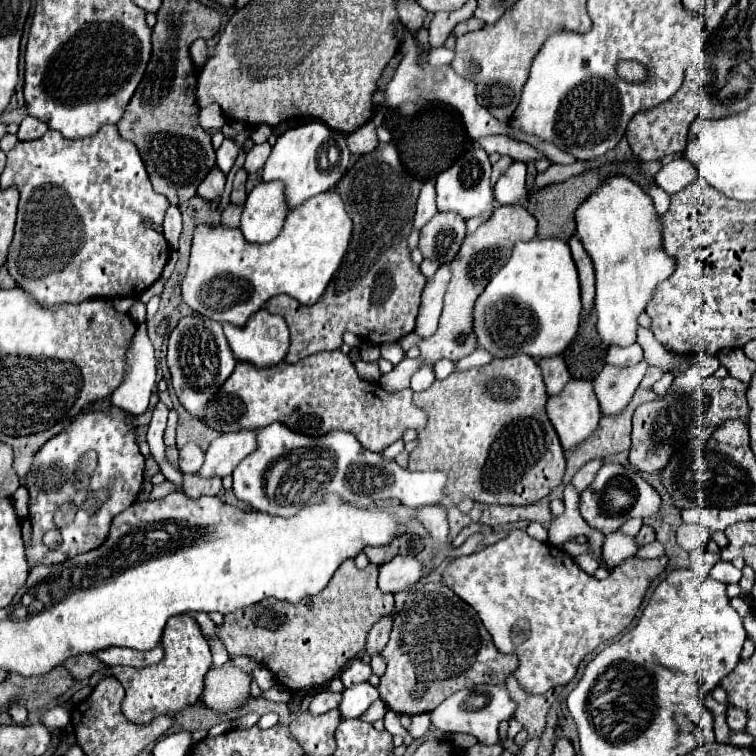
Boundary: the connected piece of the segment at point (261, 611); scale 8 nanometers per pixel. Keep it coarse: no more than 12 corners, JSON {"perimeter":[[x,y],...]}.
{"perimeter":[[377,566],[321,594],[225,614],[229,654],[289,690],[325,686],[393,614]]}

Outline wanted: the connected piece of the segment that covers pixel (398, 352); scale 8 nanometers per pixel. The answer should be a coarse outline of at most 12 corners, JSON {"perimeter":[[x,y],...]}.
{"perimeter":[[397,342],[381,344],[381,358],[397,366],[405,350]]}

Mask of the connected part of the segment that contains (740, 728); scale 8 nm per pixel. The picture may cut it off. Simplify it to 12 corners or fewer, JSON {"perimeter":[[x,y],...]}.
{"perimeter":[[729,708],[727,724],[733,732],[745,732],[747,714]]}

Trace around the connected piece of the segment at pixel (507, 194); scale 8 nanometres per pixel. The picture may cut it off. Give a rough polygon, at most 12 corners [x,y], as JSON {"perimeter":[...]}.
{"perimeter":[[513,162],[495,184],[495,200],[503,206],[527,198],[527,166]]}

